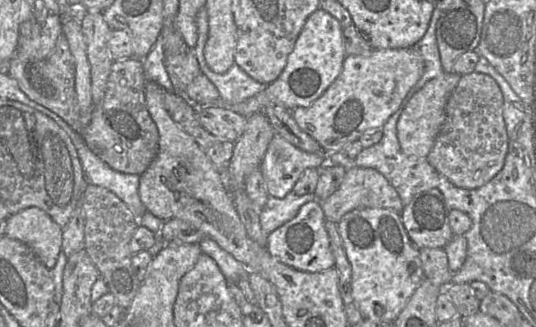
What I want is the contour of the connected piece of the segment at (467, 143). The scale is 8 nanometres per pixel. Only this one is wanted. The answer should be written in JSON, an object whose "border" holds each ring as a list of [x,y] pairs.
{"border":[[[487,74],[462,75],[446,104],[446,118],[427,156],[428,162],[455,186],[476,189],[504,166],[508,135],[503,118],[503,94]]]}

